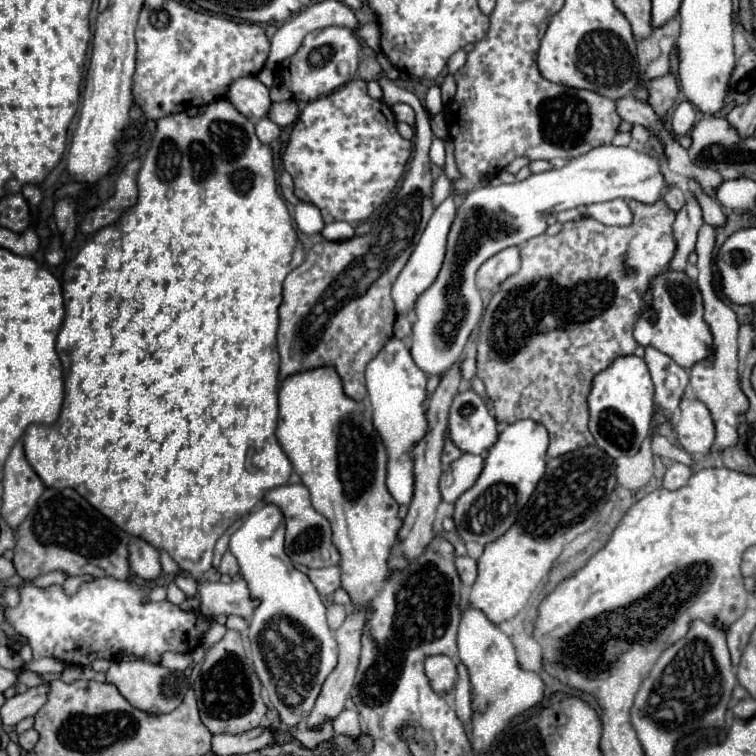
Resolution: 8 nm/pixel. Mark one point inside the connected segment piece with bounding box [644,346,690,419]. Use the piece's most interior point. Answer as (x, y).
(664, 372)

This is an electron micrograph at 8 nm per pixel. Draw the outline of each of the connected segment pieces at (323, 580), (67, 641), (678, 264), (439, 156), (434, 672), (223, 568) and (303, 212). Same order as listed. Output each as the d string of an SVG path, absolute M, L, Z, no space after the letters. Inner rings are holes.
M336 565L336 567L326 567L326 569L312 569L312 571L308 571L310 581L314 583L314 587L318 589L318 593L320 593L322 597L334 595L334 591L342 587L340 575L342 575L342 571L340 571L338 565Z
M112 577L82 583L74 597L66 597L60 585L38 589L24 583L20 587L22 601L6 609L6 619L30 643L34 659L54 657L68 665L88 667L96 657L116 657L120 653L134 653L152 663L158 663L164 651L190 653L202 639L202 615L198 611L184 613L168 601L144 605L142 597L146 593L146 587Z
M690 197L686 205L676 213L674 221L674 239L676 239L676 255L670 263L672 269L684 271L688 255L694 251L696 243L696 233L704 225L702 221L702 209L696 201L696 197Z
M434 137L432 141L432 147L430 147L430 161L438 167L444 167L444 161L446 161L446 155L444 155L444 141Z
M430 655L424 661L424 673L436 693L450 693L456 681L456 663L448 655Z
M230 551L224 553L218 571L220 571L220 573L226 573L226 575L230 575L230 577L238 577L238 561L236 561L236 557L234 557Z
M298 203L298 205L296 205L294 219L296 219L298 229L300 229L302 233L306 233L306 235L320 233L320 229L324 227L324 221L322 221L320 211L318 211L314 205L308 205L308 203Z

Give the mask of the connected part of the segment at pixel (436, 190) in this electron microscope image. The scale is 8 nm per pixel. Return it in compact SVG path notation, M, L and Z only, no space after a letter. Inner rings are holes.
M442 173L436 181L434 181L434 187L432 187L432 205L440 205L446 197L450 195L450 179Z

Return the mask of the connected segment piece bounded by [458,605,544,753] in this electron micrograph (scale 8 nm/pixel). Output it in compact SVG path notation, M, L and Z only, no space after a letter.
M464 605L460 609L462 617L458 627L458 657L470 671L472 693L476 695L472 705L474 709L482 711L488 703L486 711L472 723L472 749L476 753L484 753L514 715L520 715L522 711L540 703L544 695L544 683L538 673L518 667L510 637L500 631L500 627L494 625L480 609L472 605Z

